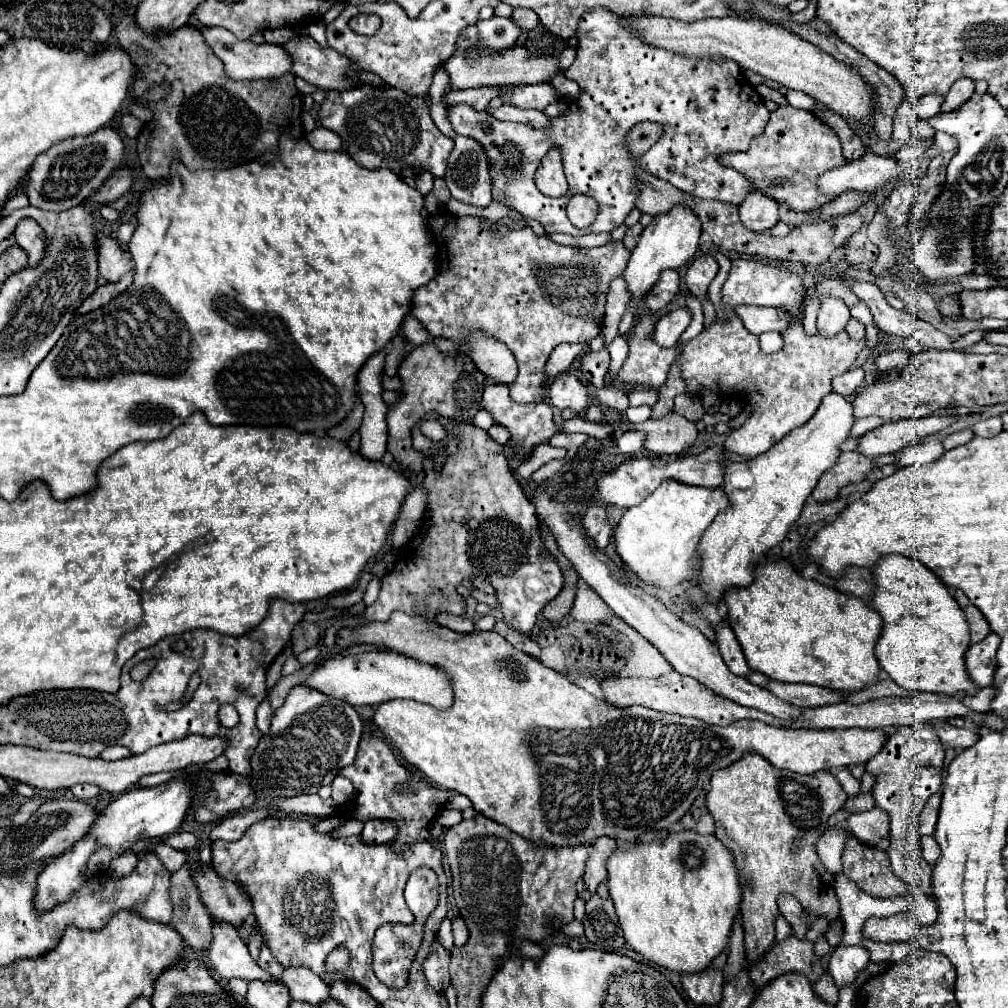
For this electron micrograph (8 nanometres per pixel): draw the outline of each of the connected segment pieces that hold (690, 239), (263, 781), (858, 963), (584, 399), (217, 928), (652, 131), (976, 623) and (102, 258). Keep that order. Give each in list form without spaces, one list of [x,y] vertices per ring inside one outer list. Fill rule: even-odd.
[[[676,206],[676,210],[672,210],[670,214],[654,216],[654,222],[644,228],[636,248],[632,250],[628,266],[622,274],[626,280],[626,288],[630,292],[630,300],[640,304],[646,298],[646,294],[654,288],[654,284],[658,282],[658,278],[664,270],[668,270],[668,268],[678,270],[694,258],[694,254],[698,250],[698,238],[702,232],[700,226],[702,224],[698,222],[698,218],[694,218],[694,212],[682,210],[680,206]]]
[[[298,684],[288,692],[284,706],[276,710],[270,734],[262,736],[248,780],[260,798],[316,794],[356,758],[360,736],[362,722],[348,702]]]
[[[838,946],[828,962],[828,974],[838,988],[856,986],[858,974],[870,962],[870,954],[862,946]]]
[[[568,372],[554,378],[548,390],[548,398],[550,404],[558,410],[568,408],[576,414],[582,414],[584,408],[588,408],[588,388],[582,386],[582,382]]]
[[[212,922],[212,942],[208,948],[208,958],[214,972],[224,980],[246,978],[276,982],[276,978],[256,966],[256,962],[248,954],[246,944],[238,936],[238,930],[228,922]]]
[[[640,122],[640,124],[636,124],[628,134],[630,154],[642,156],[644,150],[648,150],[652,144],[658,142],[662,132],[664,132],[664,124],[658,124],[658,122]]]
[[[952,590],[952,594],[954,594],[958,606],[962,608],[964,616],[966,616],[966,620],[968,620],[968,624],[970,624],[970,638],[972,638],[972,642],[984,640],[984,638],[990,634],[990,628],[988,628],[988,622],[984,620],[984,616],[982,616],[982,612],[968,602],[968,598],[966,598],[964,592]]]
[[[96,234],[96,250],[98,250],[98,274],[106,282],[116,282],[126,272],[132,270],[130,254],[120,248],[120,244],[108,236]]]

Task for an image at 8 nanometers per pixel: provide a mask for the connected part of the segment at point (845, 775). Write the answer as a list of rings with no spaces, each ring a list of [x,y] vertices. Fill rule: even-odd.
[[[842,768],[842,770],[836,774],[836,778],[838,778],[838,782],[842,784],[842,788],[846,790],[848,796],[856,796],[856,794],[858,794],[858,790],[860,790],[860,782],[850,774],[848,768]]]

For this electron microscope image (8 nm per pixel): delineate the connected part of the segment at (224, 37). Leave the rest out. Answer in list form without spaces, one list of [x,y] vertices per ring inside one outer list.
[[[200,28],[204,42],[212,48],[212,52],[226,66],[226,74],[234,80],[252,80],[252,78],[278,78],[292,70],[290,56],[282,46],[274,44],[254,44],[252,40],[238,40],[234,34],[222,28]]]

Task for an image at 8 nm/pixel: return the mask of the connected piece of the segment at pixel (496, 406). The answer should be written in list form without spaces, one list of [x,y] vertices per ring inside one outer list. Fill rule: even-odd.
[[[486,386],[482,396],[482,408],[492,414],[494,424],[504,426],[510,432],[510,446],[516,458],[528,458],[536,450],[536,446],[540,446],[542,442],[550,442],[550,438],[560,432],[560,428],[554,422],[552,408],[546,402],[516,404],[508,394],[508,386]]]

